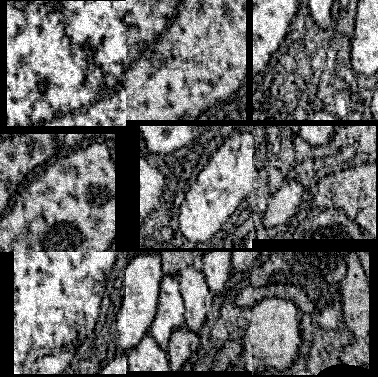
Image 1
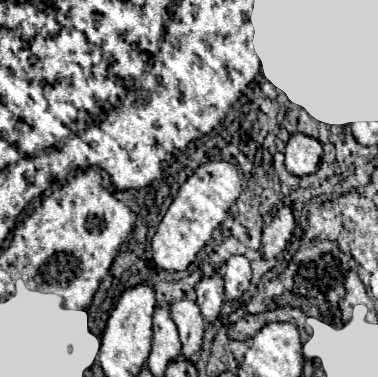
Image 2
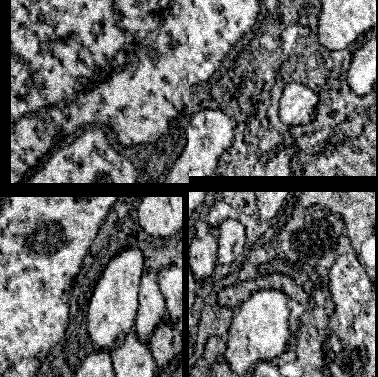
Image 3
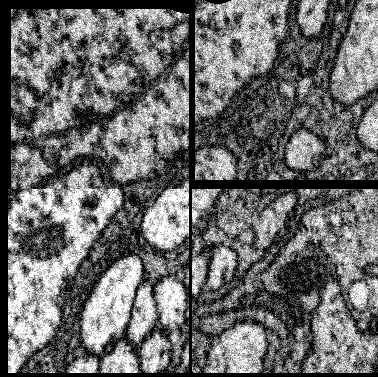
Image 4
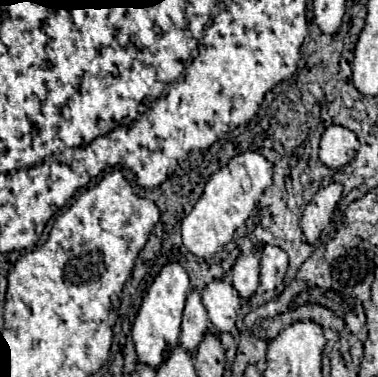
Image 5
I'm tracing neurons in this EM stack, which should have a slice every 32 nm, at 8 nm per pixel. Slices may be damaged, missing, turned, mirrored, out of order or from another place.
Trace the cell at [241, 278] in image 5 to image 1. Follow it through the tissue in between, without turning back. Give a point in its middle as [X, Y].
[218, 266]

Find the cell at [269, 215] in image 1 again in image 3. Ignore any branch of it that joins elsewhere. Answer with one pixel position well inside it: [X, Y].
[277, 170]

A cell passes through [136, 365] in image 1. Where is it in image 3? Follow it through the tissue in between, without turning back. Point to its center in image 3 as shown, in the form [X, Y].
[135, 368]

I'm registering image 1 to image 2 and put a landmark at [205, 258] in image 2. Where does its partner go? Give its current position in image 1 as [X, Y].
[229, 226]

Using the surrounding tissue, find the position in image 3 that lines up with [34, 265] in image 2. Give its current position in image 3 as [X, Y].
[22, 234]

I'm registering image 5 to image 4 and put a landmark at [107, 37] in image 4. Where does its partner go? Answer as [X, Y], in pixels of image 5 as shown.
[122, 43]

